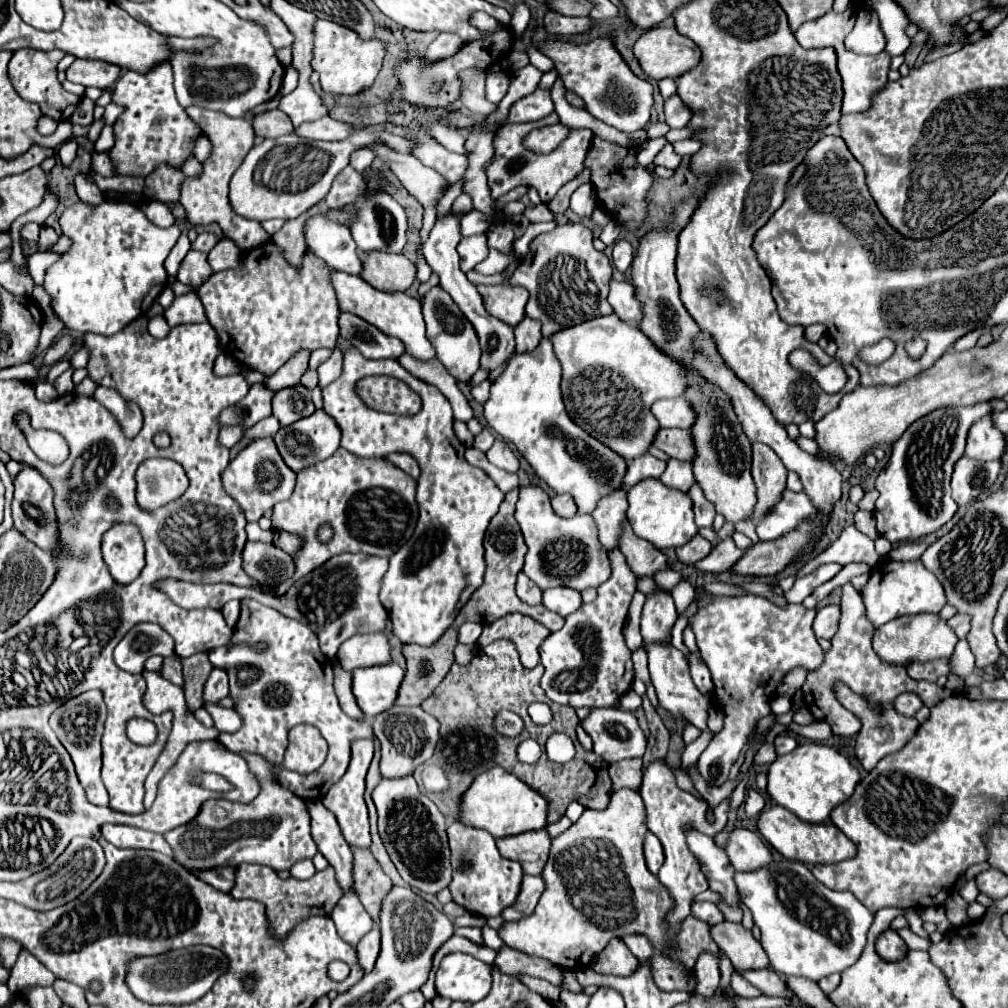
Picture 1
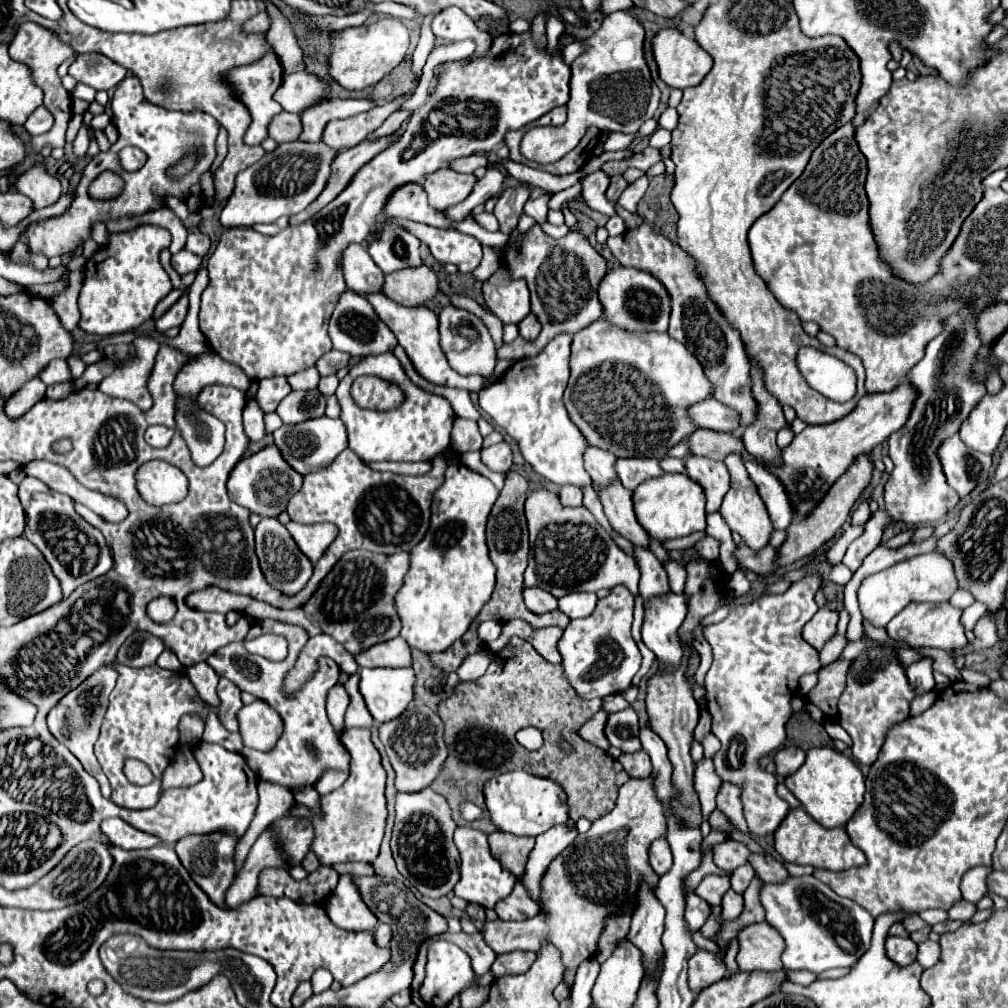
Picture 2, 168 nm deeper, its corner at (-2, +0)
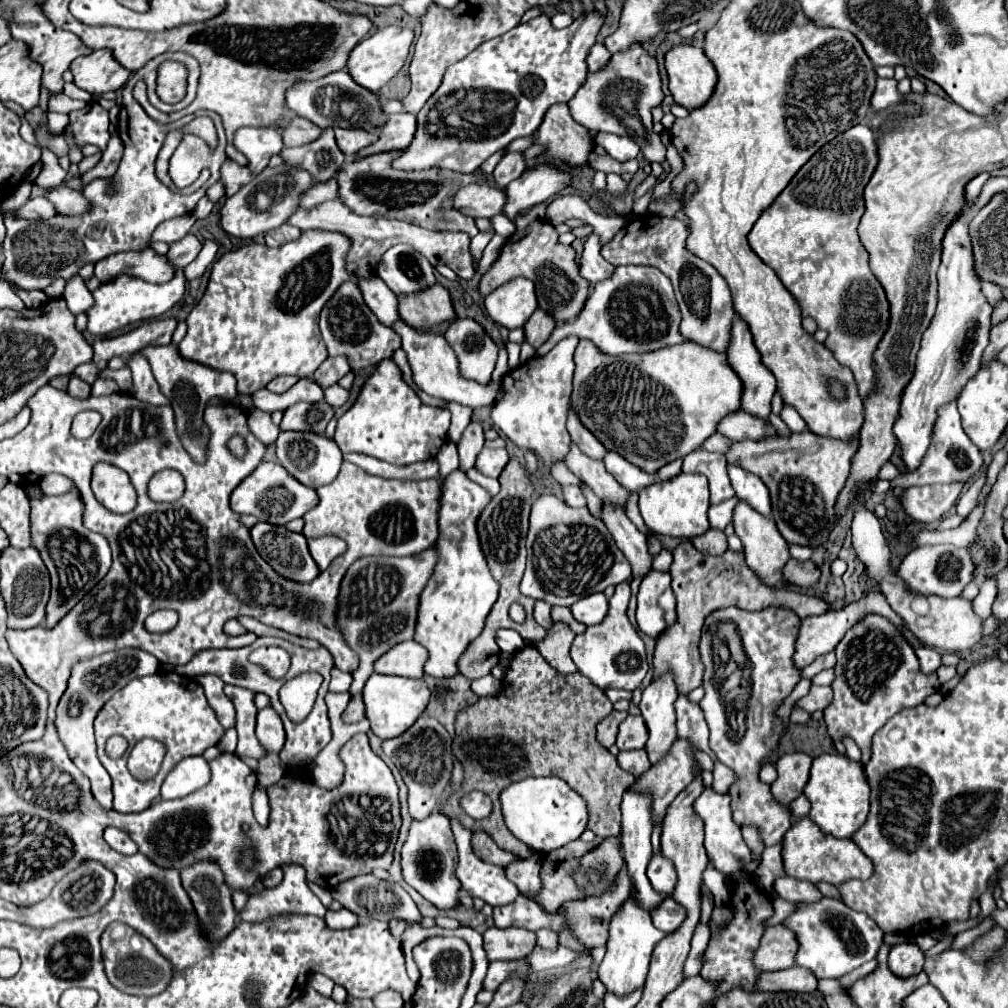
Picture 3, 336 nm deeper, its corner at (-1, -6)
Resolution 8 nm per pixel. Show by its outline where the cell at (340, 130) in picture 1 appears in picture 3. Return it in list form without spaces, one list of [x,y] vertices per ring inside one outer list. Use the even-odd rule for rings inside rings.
[[[335,129],[335,141],[345,159],[351,159],[359,149],[375,143],[379,135],[375,131],[363,131],[363,129]]]

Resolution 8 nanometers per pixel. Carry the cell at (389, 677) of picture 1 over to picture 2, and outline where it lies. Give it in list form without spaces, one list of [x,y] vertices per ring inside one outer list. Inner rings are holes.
[[[362,667],[360,693],[376,723],[392,721],[414,699],[414,671]]]

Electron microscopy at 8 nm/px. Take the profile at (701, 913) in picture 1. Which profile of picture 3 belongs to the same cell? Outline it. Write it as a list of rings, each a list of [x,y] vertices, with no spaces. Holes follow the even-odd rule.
[[[667,897],[653,913],[653,925],[665,933],[673,933],[681,927],[681,923],[685,921],[687,917],[687,911],[673,899],[673,897]]]

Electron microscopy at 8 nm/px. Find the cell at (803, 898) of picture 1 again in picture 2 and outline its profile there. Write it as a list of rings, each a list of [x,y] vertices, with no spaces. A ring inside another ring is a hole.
[[[814,875],[790,877],[784,883],[766,883],[760,893],[766,921],[784,937],[786,951],[782,963],[790,971],[806,969],[822,973],[834,967],[852,967],[870,947],[874,917],[840,895]]]

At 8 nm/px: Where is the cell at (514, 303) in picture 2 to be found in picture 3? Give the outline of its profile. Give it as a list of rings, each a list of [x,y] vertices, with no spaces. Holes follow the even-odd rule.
[[[511,279],[487,295],[485,307],[495,323],[507,329],[519,329],[537,309],[535,287],[529,279]]]

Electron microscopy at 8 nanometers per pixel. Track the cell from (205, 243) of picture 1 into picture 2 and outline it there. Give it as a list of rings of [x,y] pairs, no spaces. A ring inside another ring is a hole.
[[[190,233],[184,249],[196,253],[198,257],[204,257],[208,253],[208,249],[210,249],[210,239],[204,233]]]

